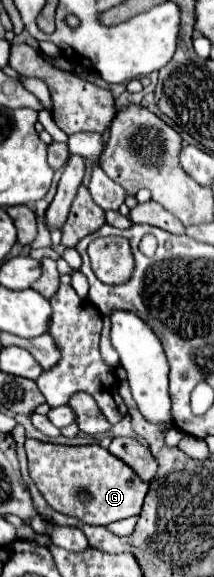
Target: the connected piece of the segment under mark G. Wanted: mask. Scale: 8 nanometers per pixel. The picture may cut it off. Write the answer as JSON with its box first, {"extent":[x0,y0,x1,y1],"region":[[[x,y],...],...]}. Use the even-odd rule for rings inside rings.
{"extent":[26,438,150,526],"region":[[[28,438],[26,454],[32,480],[54,510],[96,526],[106,526],[110,522],[140,514],[150,484],[140,480],[128,464],[122,464],[120,458],[112,456],[102,446],[60,446]],[[80,492],[88,492],[88,500],[80,500]]]}

